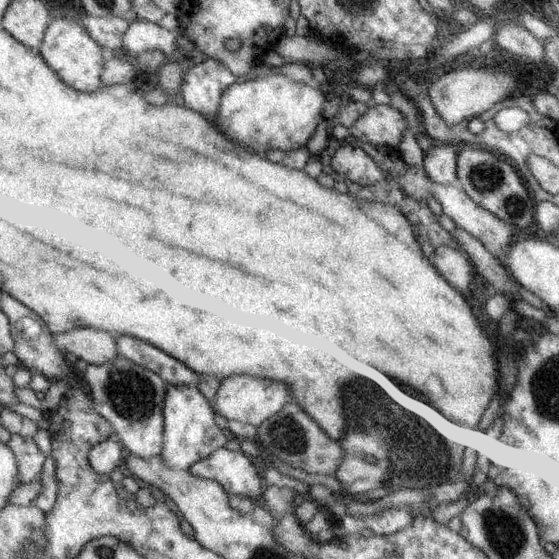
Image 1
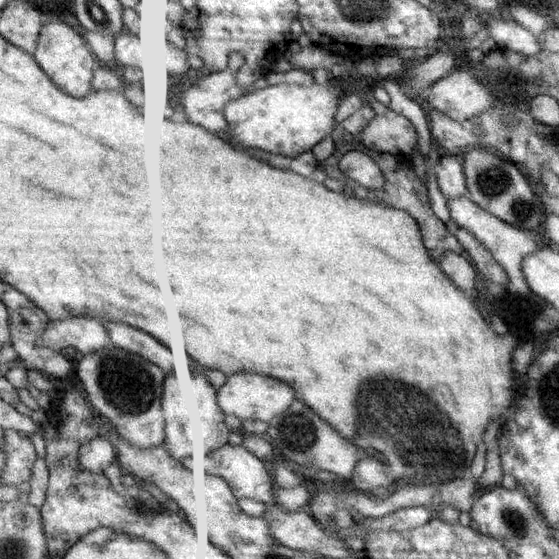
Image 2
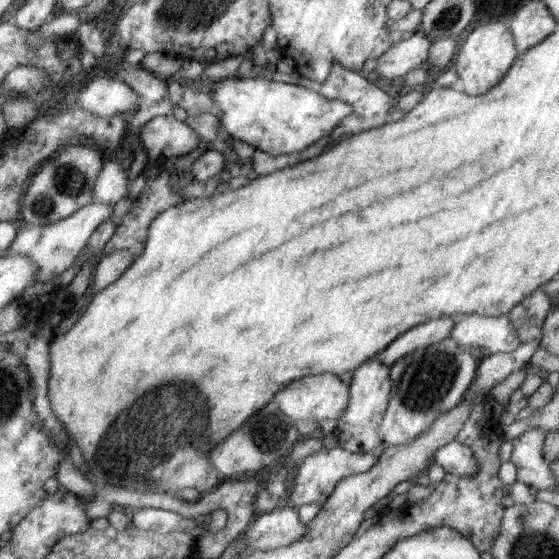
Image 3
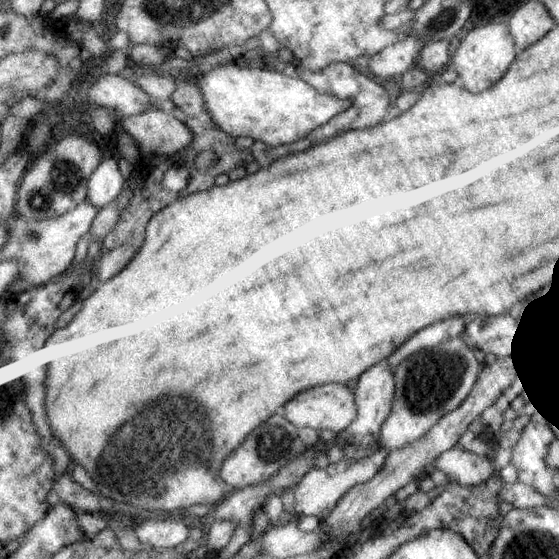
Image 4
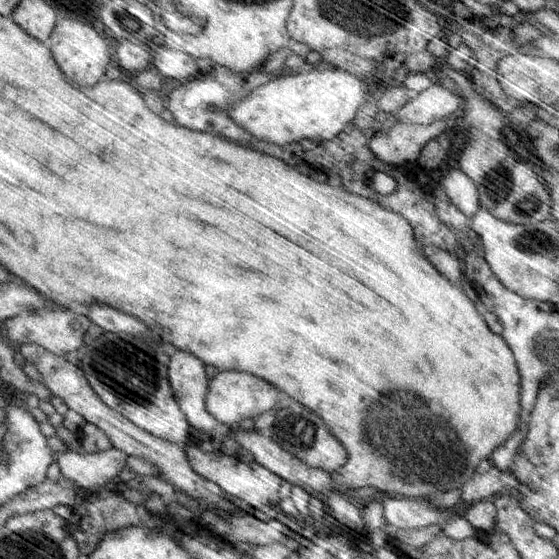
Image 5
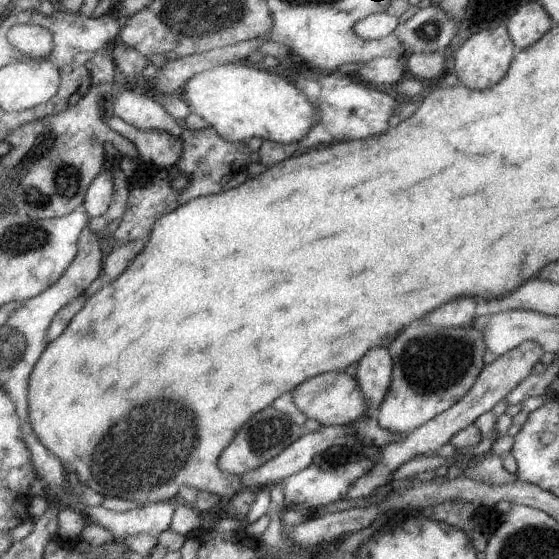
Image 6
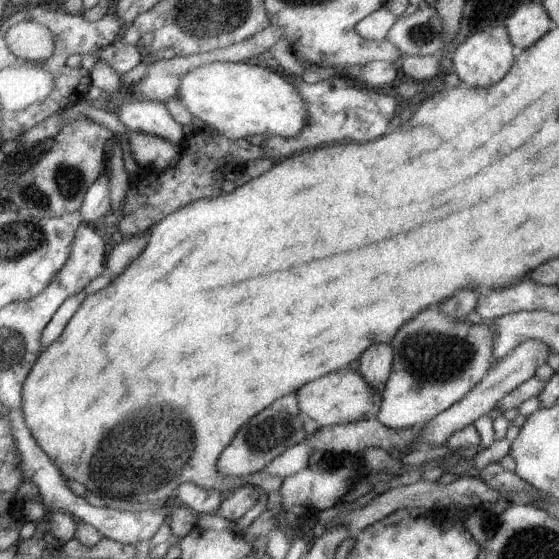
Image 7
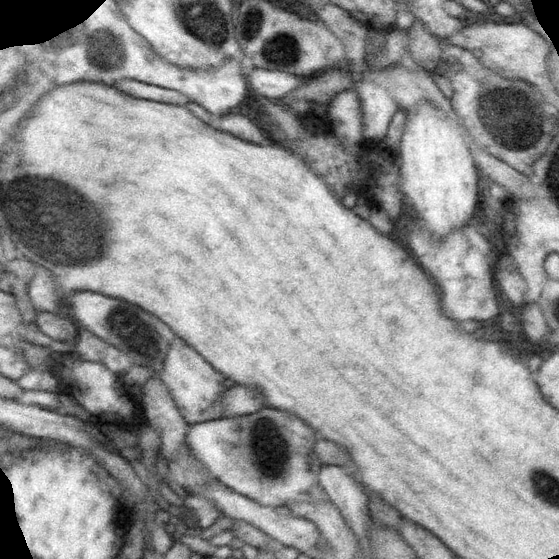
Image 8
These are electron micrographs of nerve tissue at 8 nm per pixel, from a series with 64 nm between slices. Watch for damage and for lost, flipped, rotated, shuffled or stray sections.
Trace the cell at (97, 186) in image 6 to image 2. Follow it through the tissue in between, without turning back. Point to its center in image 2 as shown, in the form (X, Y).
(450, 174)

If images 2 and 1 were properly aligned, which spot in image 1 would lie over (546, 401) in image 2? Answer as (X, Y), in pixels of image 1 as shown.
(542, 396)

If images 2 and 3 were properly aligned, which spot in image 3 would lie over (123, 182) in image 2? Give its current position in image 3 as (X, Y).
(431, 182)

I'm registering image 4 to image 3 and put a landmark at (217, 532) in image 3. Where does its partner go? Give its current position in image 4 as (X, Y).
(223, 546)

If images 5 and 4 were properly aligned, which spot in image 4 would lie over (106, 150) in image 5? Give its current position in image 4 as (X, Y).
(452, 150)

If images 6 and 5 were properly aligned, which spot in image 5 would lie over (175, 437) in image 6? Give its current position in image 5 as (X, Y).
(388, 433)

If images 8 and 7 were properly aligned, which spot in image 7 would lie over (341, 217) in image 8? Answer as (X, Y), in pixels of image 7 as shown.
(238, 201)

